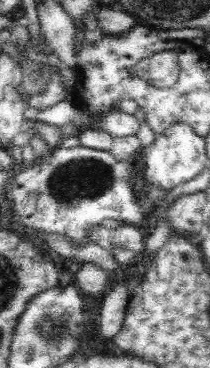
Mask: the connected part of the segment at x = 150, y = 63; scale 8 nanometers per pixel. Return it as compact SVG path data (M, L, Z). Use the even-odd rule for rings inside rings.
M173 51L152 53L134 65L133 72L140 80L155 89L168 89L179 78L179 59Z

